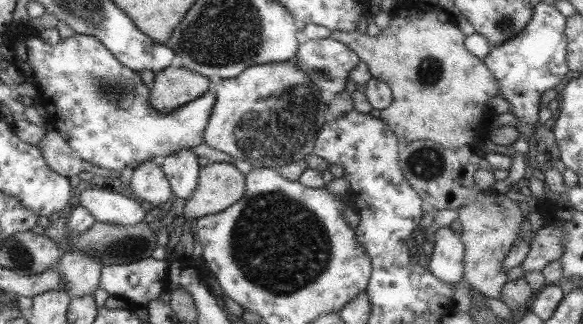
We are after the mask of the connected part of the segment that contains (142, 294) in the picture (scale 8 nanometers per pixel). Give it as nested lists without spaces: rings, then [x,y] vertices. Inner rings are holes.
[[[152,257],[130,263],[128,265],[108,265],[101,269],[99,287],[104,289],[110,297],[115,296],[128,302],[136,303],[138,307],[147,307],[153,300],[160,297],[160,293],[169,285],[169,262],[166,259],[156,260]]]

